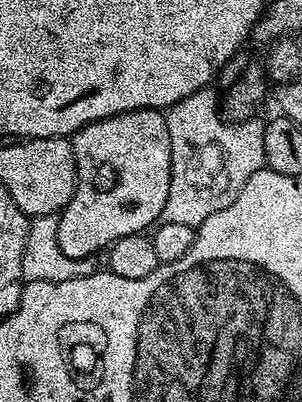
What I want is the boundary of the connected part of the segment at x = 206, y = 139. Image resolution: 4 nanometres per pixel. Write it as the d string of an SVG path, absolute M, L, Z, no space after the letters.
M215 87L200 88L182 98L164 117L170 130L170 194L160 220L182 222L182 226L196 228L210 214L226 210L238 198L242 186L250 182L254 173L265 167L264 125L260 118L243 120L241 124L227 123L220 114L220 101Z

